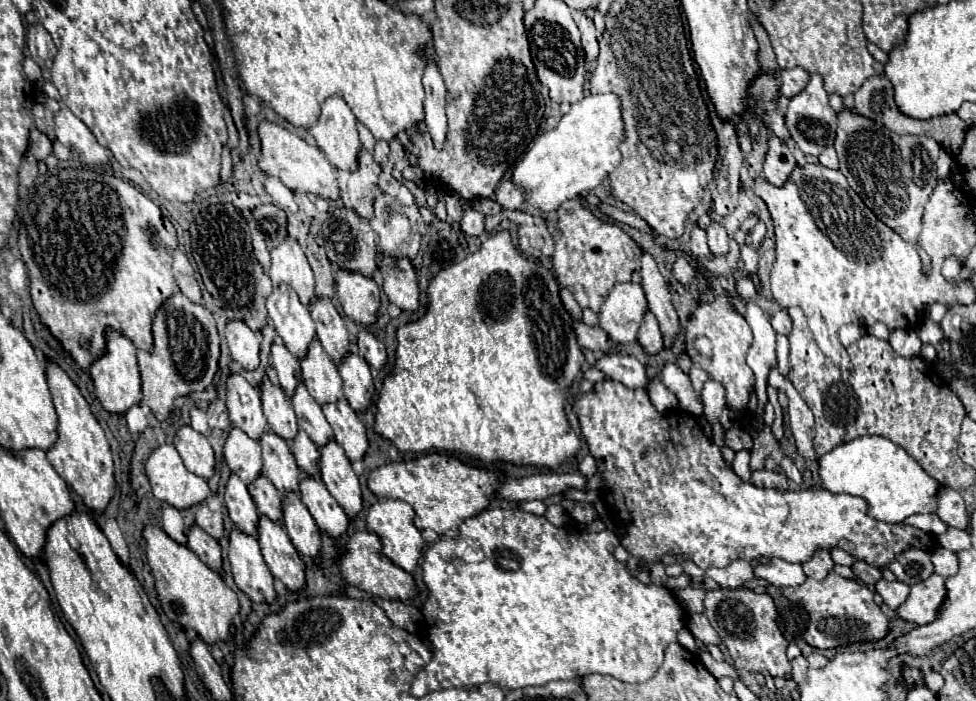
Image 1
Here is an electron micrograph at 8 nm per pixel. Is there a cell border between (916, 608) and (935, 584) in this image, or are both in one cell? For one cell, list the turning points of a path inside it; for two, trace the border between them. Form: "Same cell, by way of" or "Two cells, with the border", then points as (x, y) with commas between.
Same cell, by way of (915, 604), (922, 595)

